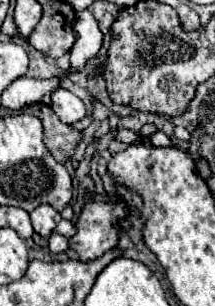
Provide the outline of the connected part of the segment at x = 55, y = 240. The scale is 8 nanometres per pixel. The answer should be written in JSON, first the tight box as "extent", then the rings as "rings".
{"extent":[49,233,69,253],"rings":[[[53,233],[53,235],[49,237],[49,249],[51,249],[51,253],[63,253],[63,251],[69,249],[69,239],[63,237],[63,235]]]}

